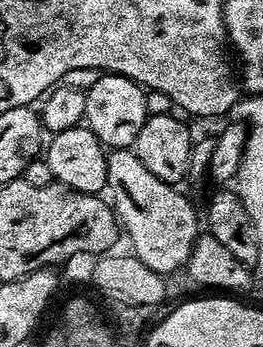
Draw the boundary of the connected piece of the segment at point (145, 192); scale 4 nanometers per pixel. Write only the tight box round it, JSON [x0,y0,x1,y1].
[107,148,201,274]

